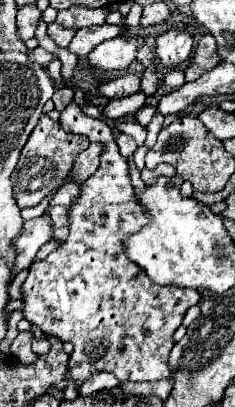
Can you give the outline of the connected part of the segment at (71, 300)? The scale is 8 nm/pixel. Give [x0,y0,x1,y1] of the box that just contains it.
[22,103,200,389]

